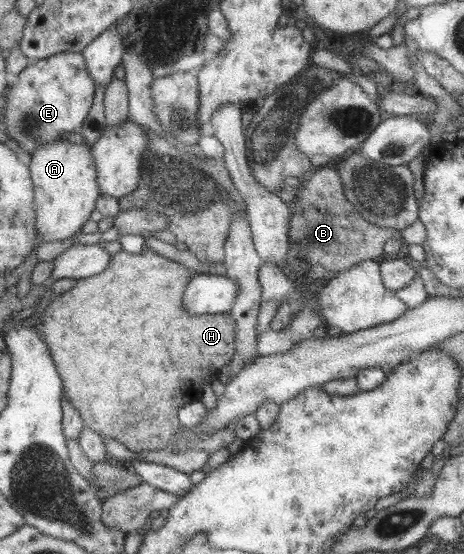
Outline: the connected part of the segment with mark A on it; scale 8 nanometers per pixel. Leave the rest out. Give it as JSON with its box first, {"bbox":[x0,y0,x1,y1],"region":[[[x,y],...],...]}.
{"bbox":[27,137,100,241],"region":[[[59,137],[57,142],[35,148],[27,165],[33,186],[36,234],[41,236],[41,241],[65,240],[80,231],[85,221],[90,219],[95,200],[100,195],[91,145],[85,140],[82,144],[81,140],[70,142]]]}

